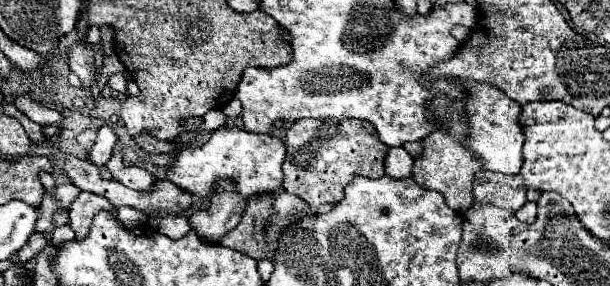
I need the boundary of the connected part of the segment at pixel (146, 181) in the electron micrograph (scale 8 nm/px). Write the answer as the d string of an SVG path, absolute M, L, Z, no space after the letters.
M117 138L111 160L107 162L107 168L113 174L113 180L117 180L123 186L133 188L133 190L151 190L151 186L156 182L151 173L143 168L137 168L137 166L129 166L129 168L123 166L123 146L125 146L123 140Z

